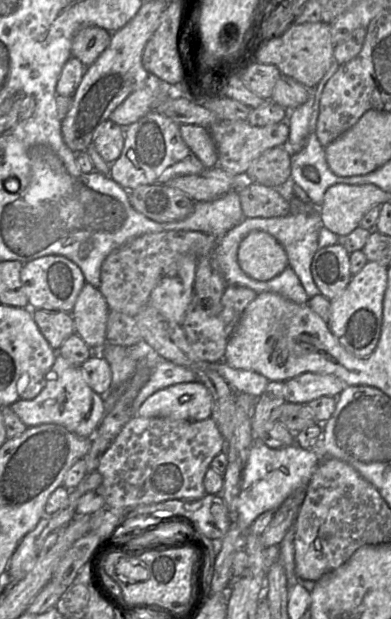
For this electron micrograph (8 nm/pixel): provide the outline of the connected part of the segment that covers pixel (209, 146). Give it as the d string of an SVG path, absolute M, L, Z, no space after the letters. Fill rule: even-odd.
M180 124L180 134L205 169L218 166L216 145L207 128L193 124Z

